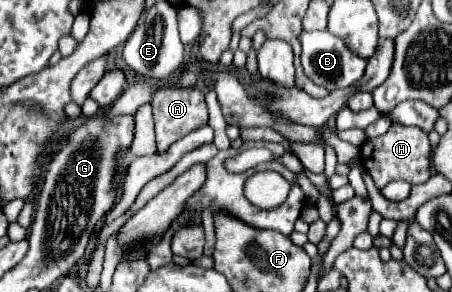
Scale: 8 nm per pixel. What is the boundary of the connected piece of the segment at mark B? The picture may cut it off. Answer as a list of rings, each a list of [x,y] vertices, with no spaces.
[[[303,31],[299,35],[299,43],[301,43],[301,49],[303,49],[301,65],[303,65],[305,75],[311,77],[311,81],[315,85],[325,87],[327,91],[351,87],[365,73],[367,61],[363,57],[359,57],[357,53],[353,53],[339,37],[335,37],[329,31]]]

